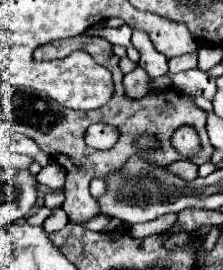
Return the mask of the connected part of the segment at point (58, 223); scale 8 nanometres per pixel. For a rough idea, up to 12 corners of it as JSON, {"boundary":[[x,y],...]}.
{"boundary":[[54,208],[44,220],[46,234],[62,230],[68,224],[66,212]]}

